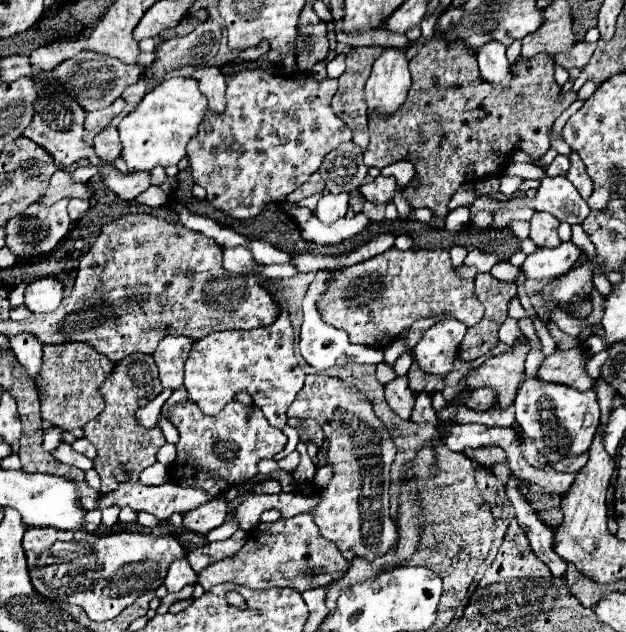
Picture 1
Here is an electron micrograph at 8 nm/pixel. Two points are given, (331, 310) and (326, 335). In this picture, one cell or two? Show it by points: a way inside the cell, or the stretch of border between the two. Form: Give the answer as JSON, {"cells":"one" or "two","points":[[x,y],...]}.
{"cells":"two","points":[[339,269],[339,272],[330,282],[330,287],[317,301],[320,316],[326,324],[347,332],[349,341],[352,344],[361,344],[379,349]]}

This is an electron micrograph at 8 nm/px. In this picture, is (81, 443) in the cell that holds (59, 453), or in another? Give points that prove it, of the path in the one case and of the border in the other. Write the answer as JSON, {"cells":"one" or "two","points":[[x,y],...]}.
{"cells":"two","points":[[72,445],[72,448],[76,452],[79,452],[80,454],[83,454],[84,456],[87,456],[89,459],[92,460]]}

